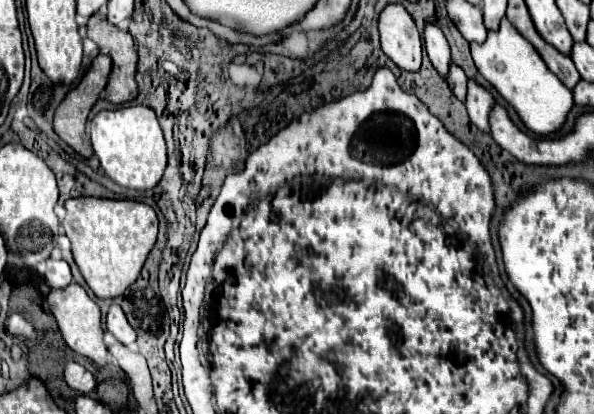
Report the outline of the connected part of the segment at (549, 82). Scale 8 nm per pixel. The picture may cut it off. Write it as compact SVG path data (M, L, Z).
M506 17L502 19L498 31L488 31L488 39L484 43L470 43L470 49L482 77L490 81L498 93L516 109L530 131L536 135L550 135L562 127L570 107L574 105L572 91L562 87L562 83L558 83L558 79L546 71L546 63L542 63L538 51L534 51L534 47L530 47L530 43L526 43L518 31L514 31Z

